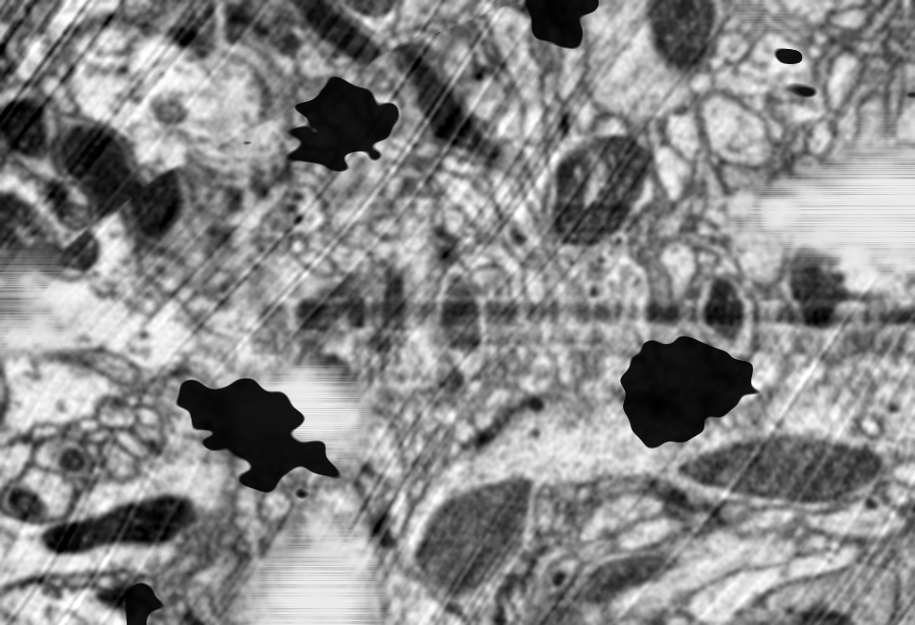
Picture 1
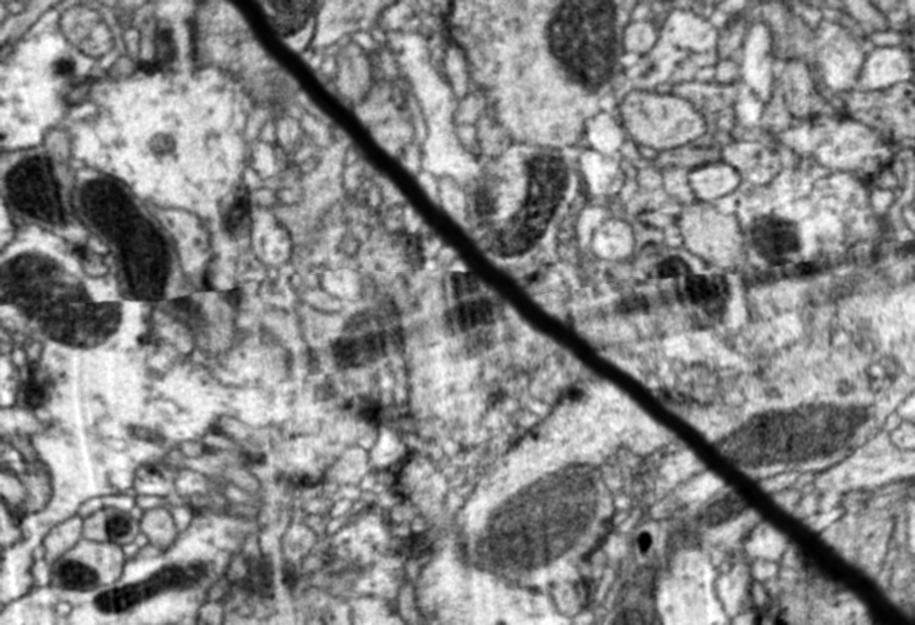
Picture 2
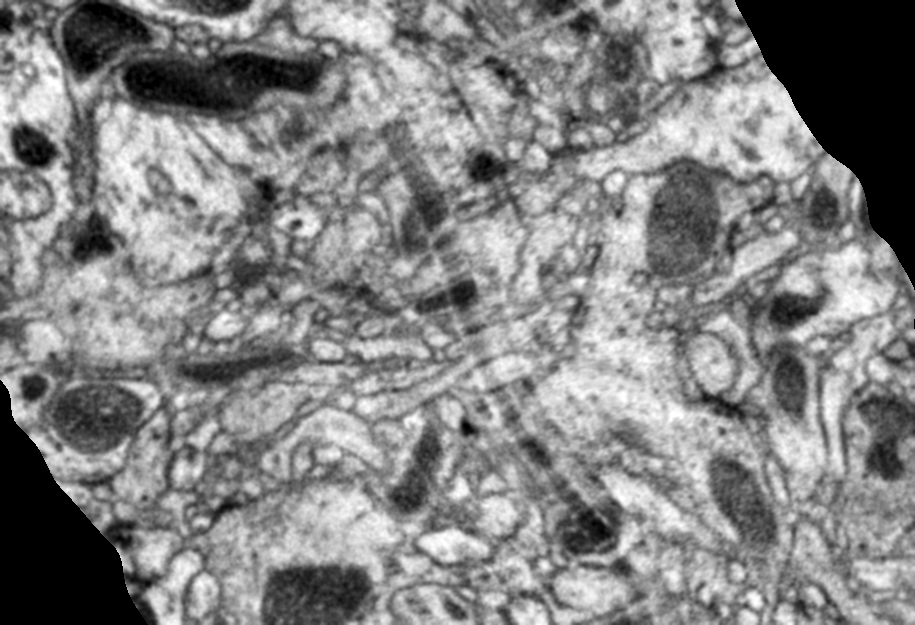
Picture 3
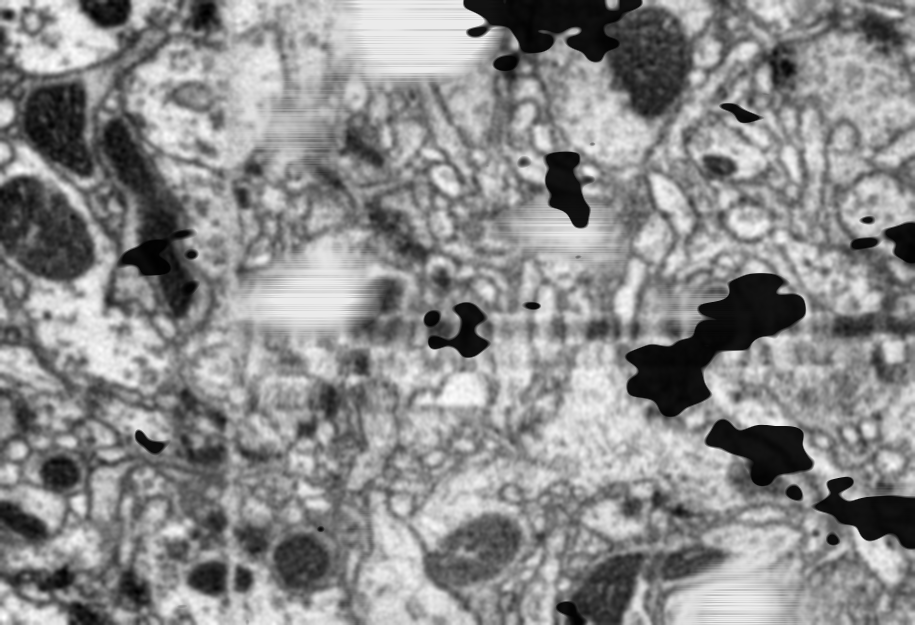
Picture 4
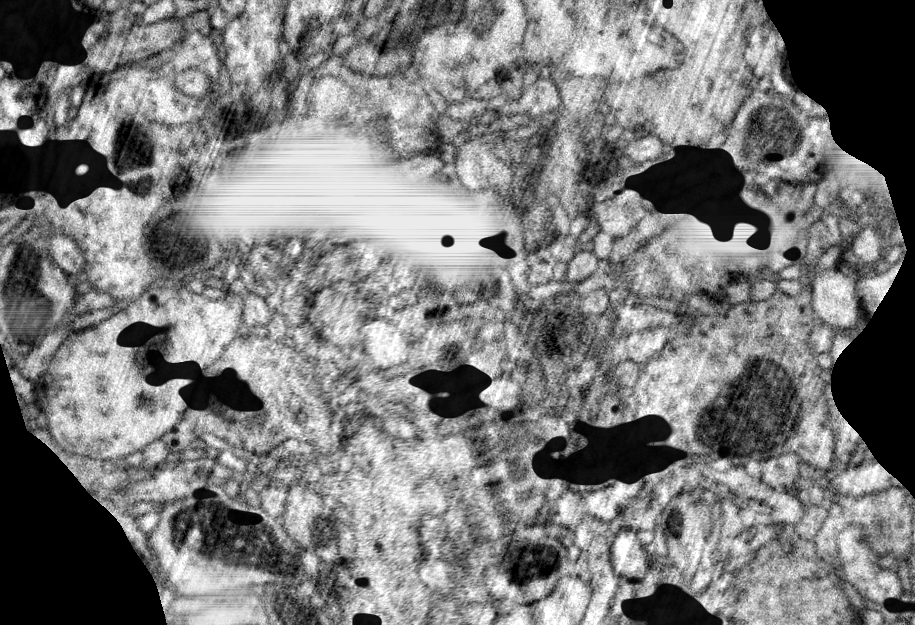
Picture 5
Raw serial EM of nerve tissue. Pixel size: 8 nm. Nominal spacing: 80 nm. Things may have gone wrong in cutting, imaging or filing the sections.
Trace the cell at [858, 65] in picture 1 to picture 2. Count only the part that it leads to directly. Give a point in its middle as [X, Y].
[759, 54]

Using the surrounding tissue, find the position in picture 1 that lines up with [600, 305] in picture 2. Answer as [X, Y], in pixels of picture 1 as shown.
[625, 305]

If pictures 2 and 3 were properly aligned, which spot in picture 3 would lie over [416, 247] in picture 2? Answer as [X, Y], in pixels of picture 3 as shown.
[394, 310]

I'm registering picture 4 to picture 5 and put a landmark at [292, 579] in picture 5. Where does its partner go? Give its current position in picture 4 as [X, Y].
[664, 549]

